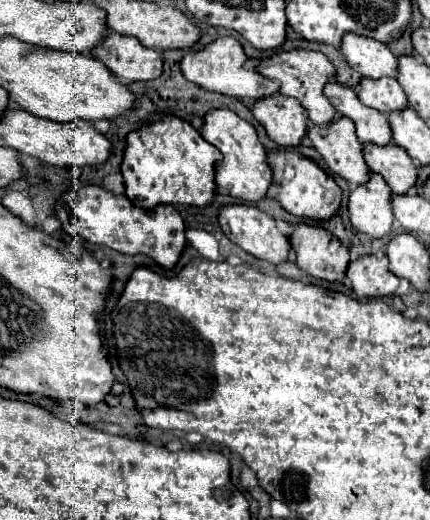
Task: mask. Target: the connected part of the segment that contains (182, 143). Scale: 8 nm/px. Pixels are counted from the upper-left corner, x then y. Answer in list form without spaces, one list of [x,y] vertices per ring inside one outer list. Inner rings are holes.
[[[162,116],[162,120],[130,132],[126,142],[122,176],[126,196],[134,206],[152,210],[158,204],[186,204],[198,208],[212,204],[216,194],[214,166],[222,154],[218,154],[218,150],[214,150],[192,124],[176,116]]]

